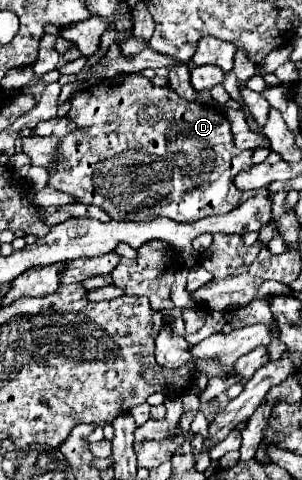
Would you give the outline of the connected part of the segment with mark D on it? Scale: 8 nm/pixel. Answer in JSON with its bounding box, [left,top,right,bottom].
[47,73,253,223]

